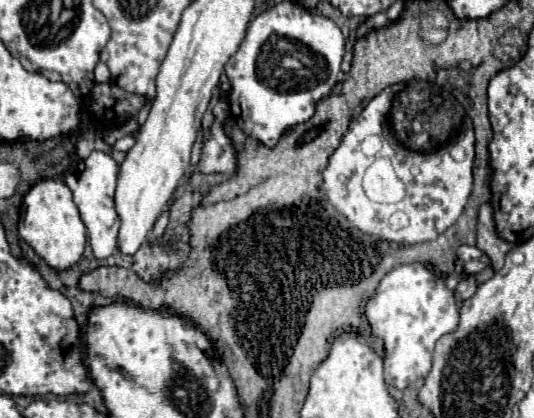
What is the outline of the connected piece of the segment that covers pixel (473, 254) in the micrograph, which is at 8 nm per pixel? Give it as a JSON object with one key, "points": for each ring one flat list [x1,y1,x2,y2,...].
{"points":[[460,246,460,248,456,250,456,256,458,256,458,260,468,262,468,260,480,258,480,256,482,256,482,252,480,252,476,246]]}

